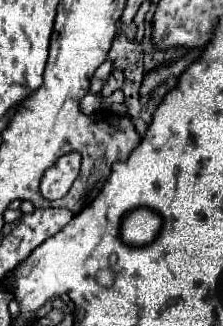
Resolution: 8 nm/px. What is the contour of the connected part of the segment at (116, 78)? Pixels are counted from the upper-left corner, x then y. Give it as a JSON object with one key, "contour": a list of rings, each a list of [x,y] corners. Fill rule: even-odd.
{"contour":[[[113,70],[113,72],[111,72],[111,78],[105,82],[105,86],[103,86],[103,90],[101,90],[101,96],[107,98],[107,96],[111,96],[115,90],[119,90],[121,86],[123,86],[123,74],[121,74],[119,70]]]}

